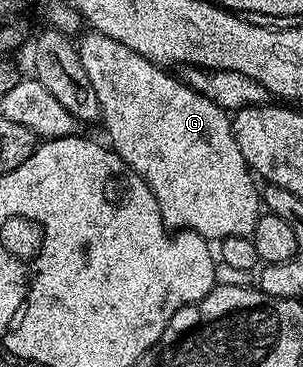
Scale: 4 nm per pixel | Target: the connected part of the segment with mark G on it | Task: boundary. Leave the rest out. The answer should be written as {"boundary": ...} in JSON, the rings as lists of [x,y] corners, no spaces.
{"boundary":[[[90,29],[88,33],[80,35],[80,38],[82,37],[81,42],[79,40],[76,43],[76,48],[79,60],[82,61],[83,69],[87,72],[87,79],[91,82],[91,87],[93,87],[95,96],[98,98],[99,108],[101,109],[99,118],[101,122],[105,121],[105,130],[109,133],[108,145],[136,174],[141,175],[141,179],[149,185],[155,200],[159,204],[159,212],[163,216],[166,227],[173,232],[176,232],[176,230],[178,232],[194,230],[197,237],[206,240],[220,240],[231,236],[250,237],[255,224],[261,219],[263,213],[263,194],[259,186],[257,190],[256,184],[258,185],[258,183],[255,181],[253,171],[249,169],[247,160],[243,160],[243,152],[239,152],[239,144],[235,140],[235,132],[233,131],[230,115],[223,107],[217,106],[211,100],[207,100],[207,96],[195,92],[192,85],[185,83],[184,86],[179,79],[172,78],[169,75],[172,73],[168,69],[158,66],[156,62],[147,60],[143,56],[139,56],[139,52],[127,48],[127,44],[119,44],[119,40],[113,40],[111,36],[101,34],[100,31],[95,29]]]}

